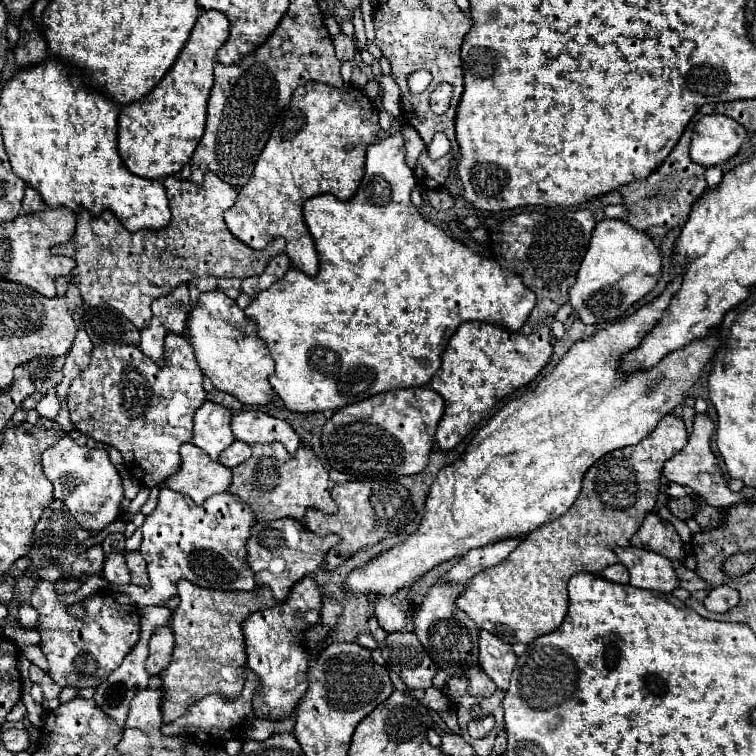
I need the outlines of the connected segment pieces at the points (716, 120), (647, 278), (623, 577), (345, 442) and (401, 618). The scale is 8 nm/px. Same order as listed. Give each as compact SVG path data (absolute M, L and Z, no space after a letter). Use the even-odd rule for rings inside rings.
M721 114L703 116L695 124L689 156L703 168L719 166L739 152L745 138L747 132L733 118Z
M603 220L595 226L589 250L581 262L577 282L569 290L569 302L585 324L613 322L629 306L647 296L661 278L661 250L655 240L635 230L625 220Z
M613 564L613 566L607 566L601 574L603 578L611 580L611 582L619 582L619 584L627 584L629 582L629 572L623 564Z
M401 388L343 406L323 426L321 444L329 464L345 474L419 474L433 450L435 428L443 416L443 398L435 390Z
M401 588L393 596L375 598L375 616L385 632L413 632L413 612L407 594L409 588Z

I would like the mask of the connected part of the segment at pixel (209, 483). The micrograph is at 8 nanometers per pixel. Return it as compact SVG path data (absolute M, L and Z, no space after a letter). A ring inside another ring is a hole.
M183 444L181 468L165 482L165 486L187 494L195 504L203 504L209 496L229 490L231 470L219 462L211 462L211 458L207 458L197 446Z

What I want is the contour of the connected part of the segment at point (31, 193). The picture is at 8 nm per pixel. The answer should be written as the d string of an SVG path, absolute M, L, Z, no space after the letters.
M27 188L25 190L25 198L23 198L23 212L25 214L35 214L35 212L41 212L45 210L45 204L41 202L41 196L35 188Z

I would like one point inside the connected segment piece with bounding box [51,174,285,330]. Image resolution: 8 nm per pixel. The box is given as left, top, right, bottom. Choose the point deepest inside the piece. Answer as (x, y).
(126, 271)

